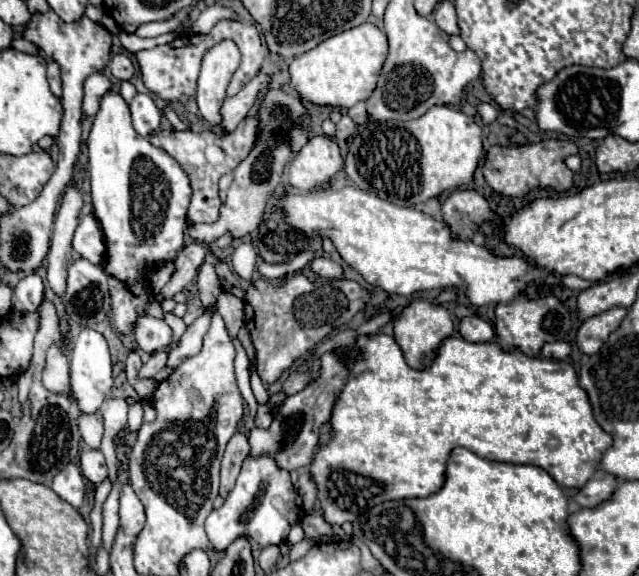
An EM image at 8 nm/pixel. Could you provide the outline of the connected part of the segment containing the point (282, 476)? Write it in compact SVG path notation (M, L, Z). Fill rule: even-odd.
M269 456L245 458L237 484L225 498L225 504L219 510L213 510L205 522L213 550L227 550L227 546L241 534L249 534L251 540L255 540L261 548L285 542L291 526L297 522L293 500L295 488L287 470L277 470L275 462Z

